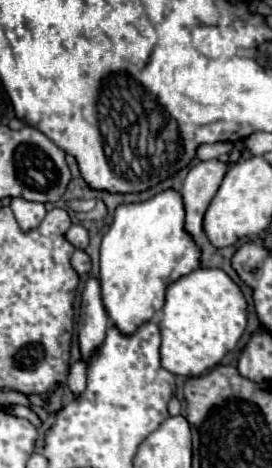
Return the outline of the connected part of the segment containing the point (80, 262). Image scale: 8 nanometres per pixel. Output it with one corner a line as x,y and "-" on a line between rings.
82,249
74,251
74,255
72,255
72,267
74,267
74,269
80,273
80,275
90,273
92,261
90,261
90,257
86,255
86,251
82,251

